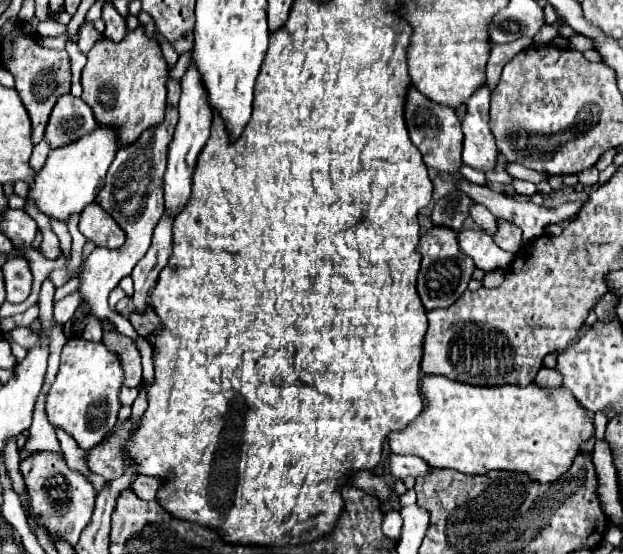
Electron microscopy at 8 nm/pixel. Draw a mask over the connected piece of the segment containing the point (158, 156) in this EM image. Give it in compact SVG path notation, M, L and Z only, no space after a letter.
M168 106L166 108L166 118L164 118L164 122L160 126L154 126L152 130L146 130L140 136L140 140L134 142L132 146L118 150L118 154L116 154L116 158L110 164L110 170L106 174L104 188L98 194L98 204L104 206L104 210L124 230L126 242L120 248L116 248L116 250L100 248L98 252L92 252L88 256L88 260L84 262L86 264L84 272L80 274L80 280L82 280L82 286L80 286L82 304L88 304L90 312L94 316L98 316L100 320L104 320L104 318L110 320L122 334L136 342L141 353L142 376L148 382L152 382L154 377L152 346L151 344L149 345L146 338L137 334L132 324L124 316L120 316L116 310L110 310L110 306L108 306L108 294L112 292L114 286L118 286L118 282L124 276L130 276L130 272L136 266L136 262L146 254L146 250L150 246L150 240L152 240L152 232L154 232L158 220L164 214L166 156L168 156L168 146L172 142L176 124L178 124L178 108Z

